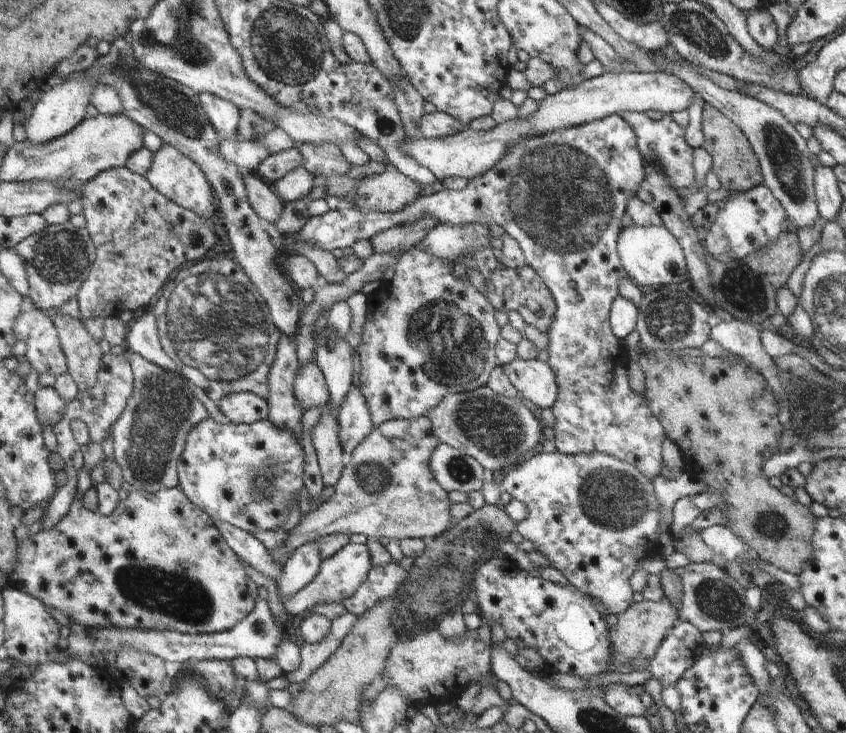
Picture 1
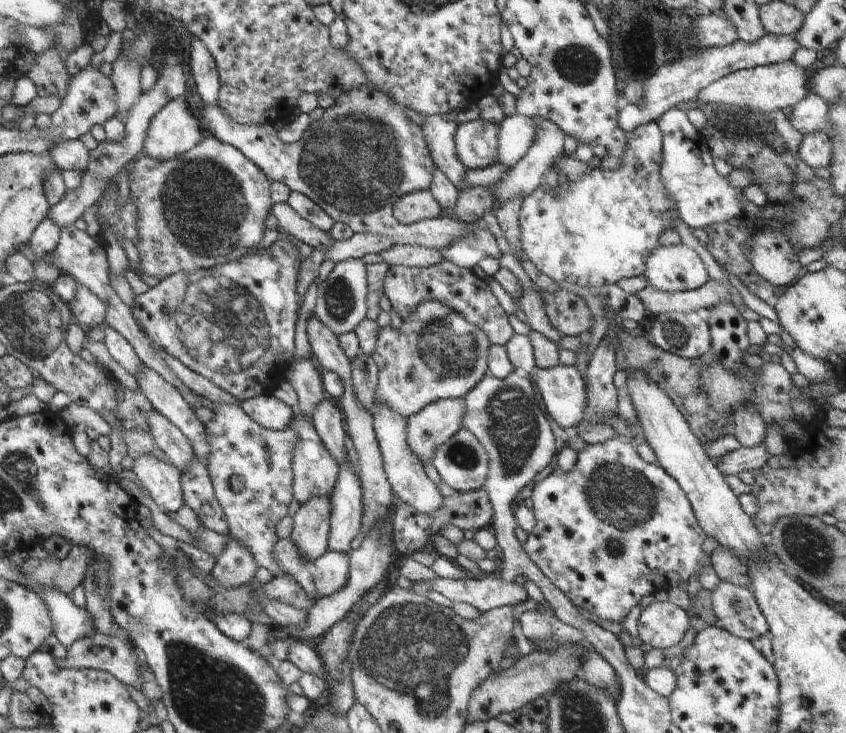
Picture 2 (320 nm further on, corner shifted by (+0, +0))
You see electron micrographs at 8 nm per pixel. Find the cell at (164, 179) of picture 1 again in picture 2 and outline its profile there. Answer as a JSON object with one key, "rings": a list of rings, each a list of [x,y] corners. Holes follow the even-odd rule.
{"rings":[[[185,95],[168,101],[153,117],[144,139],[144,154],[167,161],[193,149],[203,141],[204,132]]]}

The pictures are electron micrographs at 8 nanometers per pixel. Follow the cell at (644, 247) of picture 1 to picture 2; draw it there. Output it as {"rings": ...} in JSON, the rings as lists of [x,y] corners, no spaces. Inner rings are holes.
{"rings":[[[685,244],[656,246],[650,252],[645,275],[655,289],[669,293],[691,291],[711,279],[698,253]]]}

